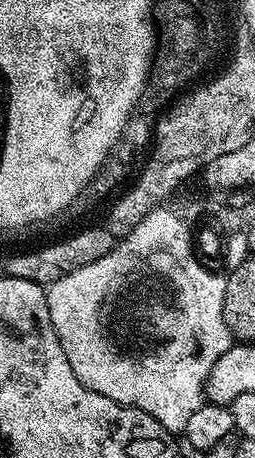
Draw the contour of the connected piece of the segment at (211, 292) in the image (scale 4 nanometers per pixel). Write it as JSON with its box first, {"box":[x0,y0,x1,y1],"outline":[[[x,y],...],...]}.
{"box":[45,212,231,433],"outline":[[[160,212],[146,219],[145,224],[129,237],[129,243],[122,245],[109,259],[94,264],[84,272],[75,270],[48,285],[45,297],[51,314],[51,322],[63,346],[63,354],[67,354],[67,362],[71,362],[71,370],[75,370],[75,378],[79,378],[79,382],[83,382],[87,390],[95,394],[103,394],[103,398],[111,398],[111,402],[119,402],[128,408],[143,410],[143,414],[151,414],[151,418],[155,418],[155,422],[159,422],[159,426],[163,426],[168,432],[184,433],[191,414],[195,414],[195,410],[199,410],[205,400],[205,380],[211,374],[211,366],[215,366],[215,362],[219,362],[219,358],[223,358],[223,354],[231,346],[227,322],[223,318],[226,277],[216,276],[217,274],[216,271],[193,263],[192,256],[189,255],[185,228],[182,228],[181,224],[173,219],[173,216]]]}

